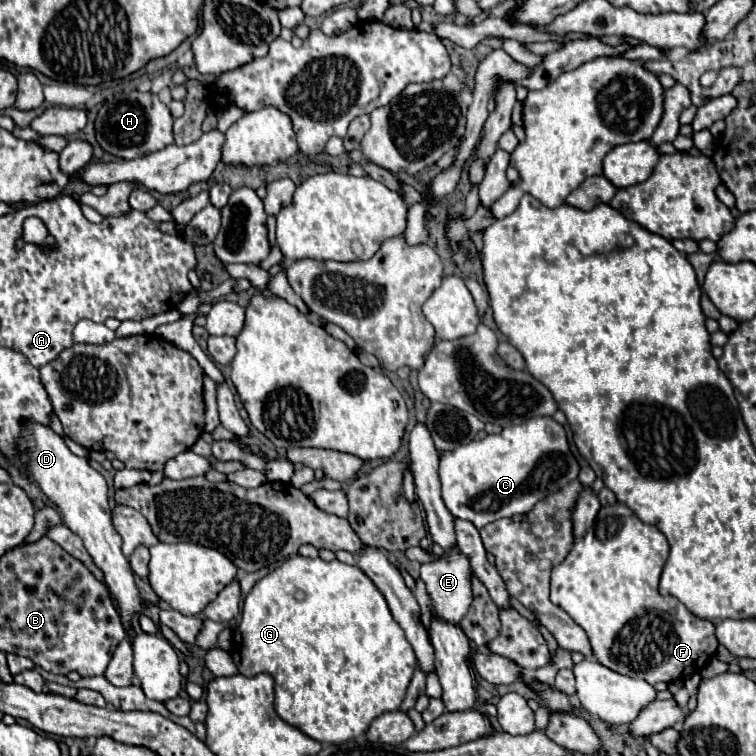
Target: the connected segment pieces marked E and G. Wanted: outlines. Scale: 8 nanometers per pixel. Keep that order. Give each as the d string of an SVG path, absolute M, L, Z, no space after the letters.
M450 548L444 552L444 556L422 564L420 568L420 578L426 584L426 590L432 598L432 612L452 624L458 624L462 620L462 616L468 612L470 604L472 604L472 564L468 560L468 556L464 556L460 552L460 548Z
M300 554L288 558L282 566L278 566L274 572L270 572L268 576L264 576L260 582L256 582L256 586L250 590L250 594L244 600L244 610L242 610L242 622L238 626L238 630L234 632L232 638L232 648L230 648L230 656L234 658L234 664L238 666L240 674L244 676L256 676L260 672L266 672L274 678L274 690L276 690L276 698L274 698L274 710L276 714L286 720L288 724L296 726L298 730L302 730L304 734L308 734L310 738L318 740L318 742L328 742L328 744L342 744L350 738L362 736L366 734L368 726L372 724L374 718L378 718L384 712L392 712L398 710L406 688L410 684L410 678L416 670L416 656L412 652L412 646L408 644L404 630L398 626L398 622L392 618L388 604L384 600L384 596L380 594L380 590L372 584L372 580L356 566L348 566L340 560L332 560L332 562L324 562L322 558L304 558Z

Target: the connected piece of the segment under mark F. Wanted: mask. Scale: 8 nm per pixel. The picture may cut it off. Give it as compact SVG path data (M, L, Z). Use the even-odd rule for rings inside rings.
M616 502L600 508L594 526L586 536L574 542L564 562L552 568L550 580L550 600L584 628L598 662L618 674L644 678L652 686L656 682L682 680L700 672L718 648L714 624L710 620L700 620L676 598L664 598L658 594L658 580L668 552L668 540L656 526L642 522L626 504ZM612 524L622 524L614 536Z

